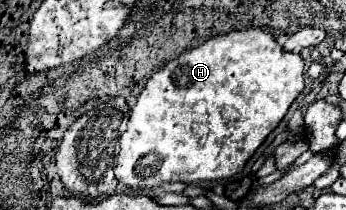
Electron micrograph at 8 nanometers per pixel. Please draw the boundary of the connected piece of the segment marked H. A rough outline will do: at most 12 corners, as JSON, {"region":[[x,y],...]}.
{"region":[[268,31],[156,71],[116,179],[230,179],[304,89]]}

